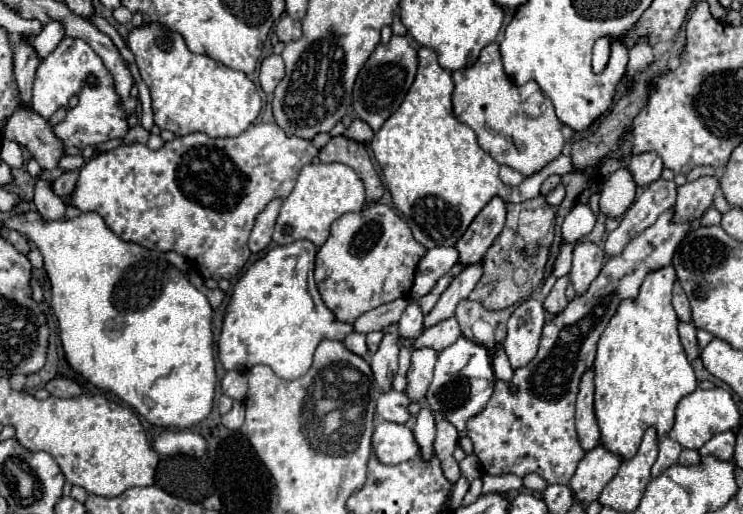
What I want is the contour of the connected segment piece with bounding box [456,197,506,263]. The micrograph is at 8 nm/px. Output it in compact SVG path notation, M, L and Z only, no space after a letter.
M494 197L470 223L462 239L456 243L462 263L480 263L488 247L500 235L506 219L506 203Z

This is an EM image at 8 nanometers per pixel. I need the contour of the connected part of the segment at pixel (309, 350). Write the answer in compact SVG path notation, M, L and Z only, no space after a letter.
M294 241L286 247L276 245L238 279L234 287L234 295L226 309L222 335L218 343L220 361L224 369L228 371L236 369L248 373L250 367L254 365L268 365L278 377L286 381L294 381L310 369L314 349L318 347L320 341L324 339L342 341L346 335L354 333L354 327L348 323L340 323L322 301L313 277L314 257L316 257L316 247L310 241Z

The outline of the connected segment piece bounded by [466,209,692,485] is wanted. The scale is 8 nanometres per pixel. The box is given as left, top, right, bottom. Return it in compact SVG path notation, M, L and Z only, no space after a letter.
M674 209L664 211L652 227L636 235L622 255L616 255L602 267L584 295L574 297L562 315L556 315L544 325L538 355L526 367L516 369L510 383L496 381L486 409L466 425L474 453L486 475L498 477L512 473L526 477L538 473L546 483L570 483L584 455L574 427L574 403L582 375L592 367L596 341L620 301L638 295L638 287L648 271L670 265L678 243L692 229L692 223L674 223L672 219Z

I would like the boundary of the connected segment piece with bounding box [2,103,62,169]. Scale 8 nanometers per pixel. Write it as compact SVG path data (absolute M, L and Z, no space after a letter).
M18 105L2 129L2 137L26 147L42 169L56 169L62 157L62 141L52 133L54 121L42 119L26 105Z

